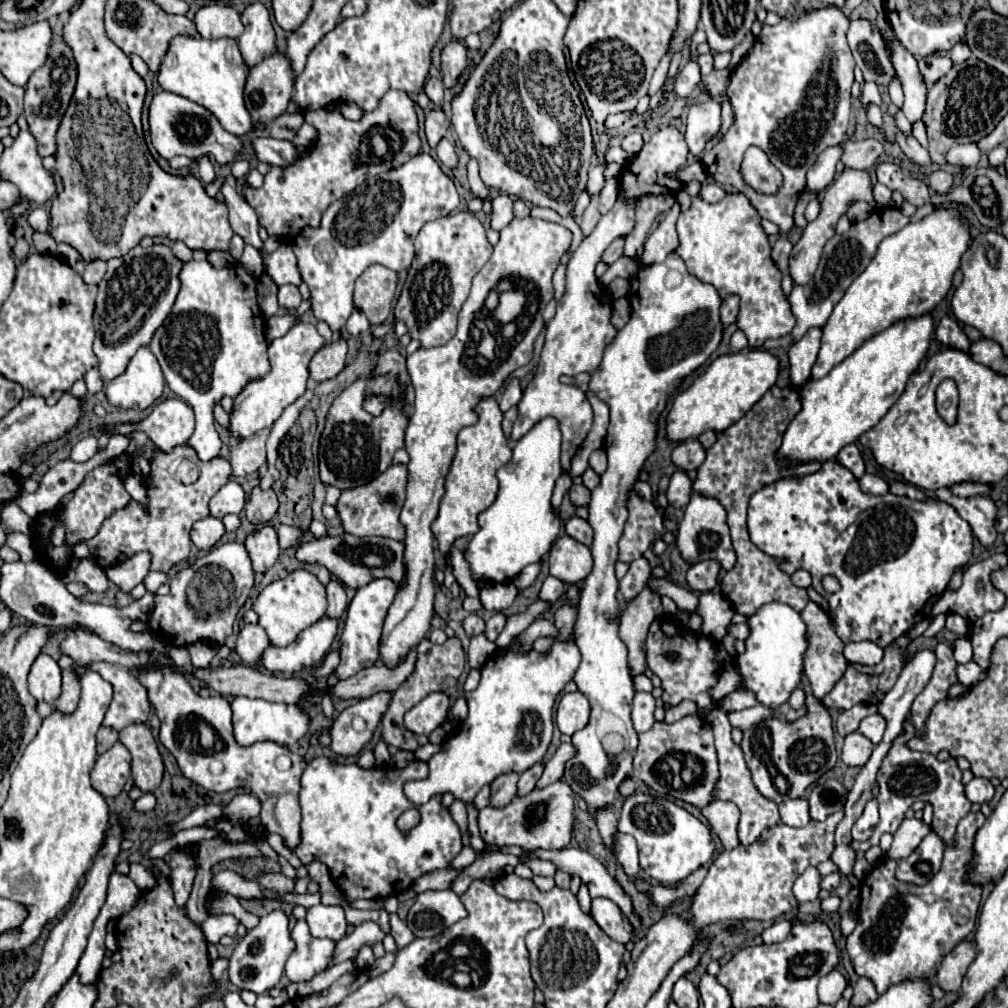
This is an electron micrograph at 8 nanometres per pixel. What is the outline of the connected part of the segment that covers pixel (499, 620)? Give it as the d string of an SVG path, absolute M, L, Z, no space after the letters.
M496 612L496 614L486 622L486 632L484 632L484 636L486 636L490 642L494 642L496 636L502 632L504 626L506 626L506 614Z

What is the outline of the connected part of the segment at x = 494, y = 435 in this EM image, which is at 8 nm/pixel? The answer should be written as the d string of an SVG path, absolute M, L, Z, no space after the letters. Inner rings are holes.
M494 396L482 398L476 404L474 412L478 414L478 422L460 430L458 434L458 452L454 456L452 468L446 478L446 494L440 502L438 518L432 522L432 532L444 554L448 552L448 548L456 538L470 536L478 530L478 514L496 500L496 492L498 492L496 472L512 458L508 438L504 436L500 426L502 410L496 398Z

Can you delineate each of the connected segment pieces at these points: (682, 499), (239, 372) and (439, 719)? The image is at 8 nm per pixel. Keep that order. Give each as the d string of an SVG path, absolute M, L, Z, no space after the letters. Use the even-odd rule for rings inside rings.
M678 470L678 472L672 474L670 486L666 490L666 496L668 496L670 506L674 506L674 508L684 508L690 502L690 496L692 496L692 480L688 478L686 472Z
M190 260L184 264L184 270L180 272L180 282L182 286L176 304L164 320L164 324L152 336L150 350L158 358L164 372L164 380L170 386L170 390L182 400L186 400L196 414L196 430L190 436L188 444L198 452L200 460L212 460L220 454L222 446L214 426L216 402L220 402L224 396L236 398L236 394L240 394L240 390L244 390L248 382L262 378L270 370L268 340L264 336L264 316L260 314L256 302L256 278L250 276L242 266L216 270L206 260Z
M432 692L422 702L418 702L412 710L406 712L404 722L406 728L414 734L428 736L432 730L436 730L448 716L450 700L444 692Z

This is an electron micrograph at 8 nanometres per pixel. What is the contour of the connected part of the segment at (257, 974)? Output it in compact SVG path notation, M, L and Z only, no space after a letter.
M274 910L268 916L260 918L260 924L238 940L228 968L230 982L240 990L252 990L256 994L268 992L280 982L284 974L286 958L292 954L292 950L294 950L294 942L290 938L288 916L282 910Z

